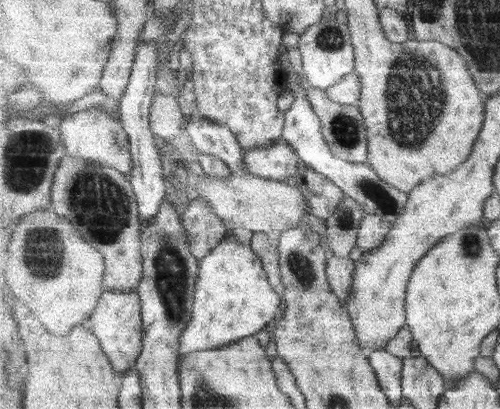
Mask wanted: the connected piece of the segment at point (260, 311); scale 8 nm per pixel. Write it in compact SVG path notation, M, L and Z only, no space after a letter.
M232 238L222 242L220 246L213 249L210 255L199 260L199 264L200 275L196 283L193 315L180 337L181 360L185 354L217 349L240 339L254 336L255 333L265 329L275 319L277 309L283 305L283 297L274 290L260 257L253 252L251 245L245 245L242 241L236 241Z

